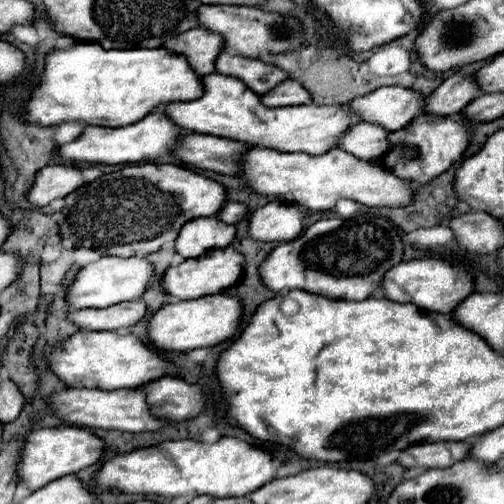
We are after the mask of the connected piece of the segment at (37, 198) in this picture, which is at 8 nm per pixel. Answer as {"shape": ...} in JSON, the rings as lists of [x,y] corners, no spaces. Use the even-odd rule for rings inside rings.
{"shape":[[[49,164],[41,172],[37,172],[35,184],[29,190],[27,198],[33,206],[47,206],[55,198],[65,198],[83,186],[83,172],[77,166],[67,164]]]}

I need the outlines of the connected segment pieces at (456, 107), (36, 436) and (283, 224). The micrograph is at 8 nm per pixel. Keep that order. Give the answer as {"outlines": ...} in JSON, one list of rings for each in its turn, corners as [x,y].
{"outlines":[[[[451,74],[435,92],[427,96],[425,112],[439,116],[459,114],[471,100],[481,96],[481,86],[475,82],[475,74]]],[[[71,424],[37,428],[25,436],[23,464],[19,464],[17,474],[29,490],[39,490],[49,482],[53,482],[55,478],[61,478],[65,474],[77,474],[79,470],[99,462],[103,456],[103,448],[105,448],[105,442],[99,436],[91,434],[89,428],[71,426]]],[[[267,202],[249,218],[249,236],[263,242],[295,240],[303,232],[303,206],[287,202]]]]}

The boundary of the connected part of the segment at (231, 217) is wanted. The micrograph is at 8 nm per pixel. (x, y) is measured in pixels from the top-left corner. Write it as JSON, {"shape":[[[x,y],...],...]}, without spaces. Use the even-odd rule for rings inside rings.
{"shape":[[[227,202],[217,216],[221,216],[221,220],[227,222],[227,224],[237,224],[247,216],[247,210],[249,208],[241,202]]]}

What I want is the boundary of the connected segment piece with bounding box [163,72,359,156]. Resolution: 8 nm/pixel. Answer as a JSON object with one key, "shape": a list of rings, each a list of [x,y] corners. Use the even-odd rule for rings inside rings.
{"shape":[[[211,74],[203,76],[205,94],[193,102],[171,102],[163,106],[163,112],[171,116],[175,124],[185,130],[199,132],[199,134],[213,134],[221,138],[231,138],[239,142],[255,142],[261,148],[273,148],[279,152],[307,152],[319,156],[339,144],[345,132],[359,122],[359,118],[347,108],[339,104],[329,106],[287,106],[269,108],[261,102],[247,84],[235,76],[225,74]]]}

